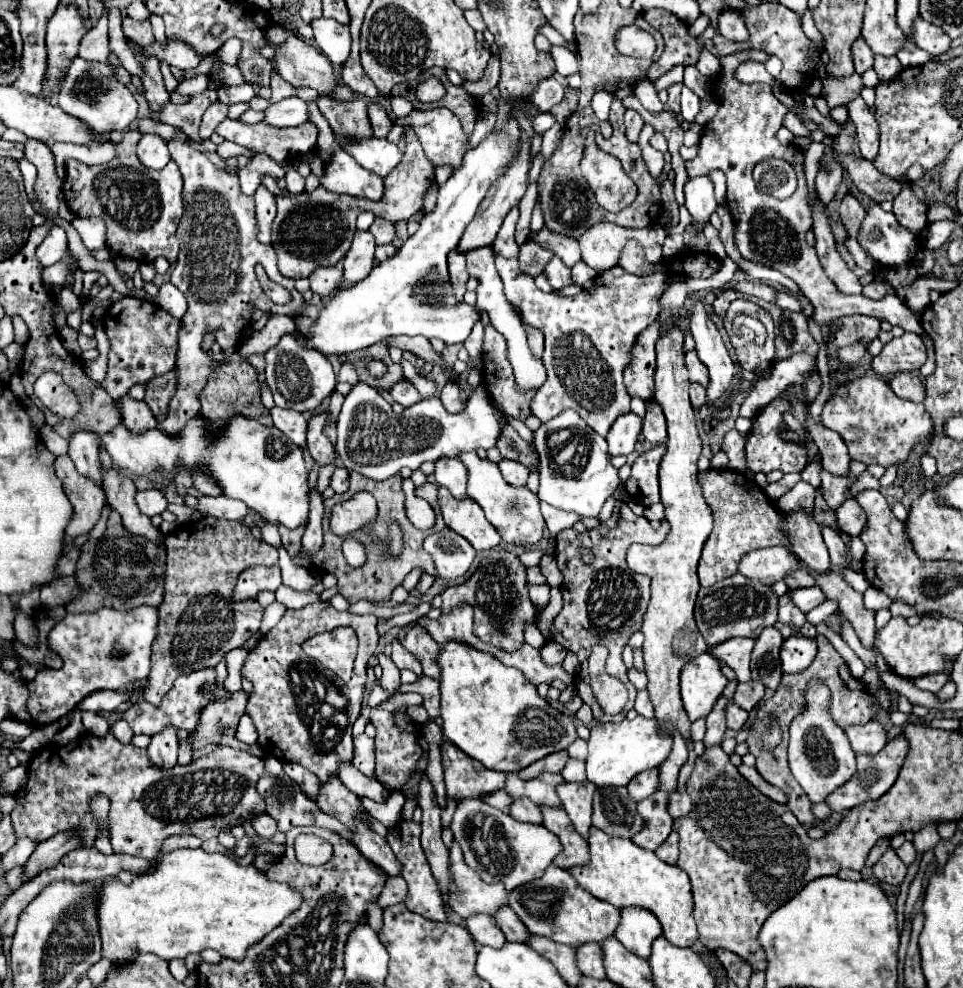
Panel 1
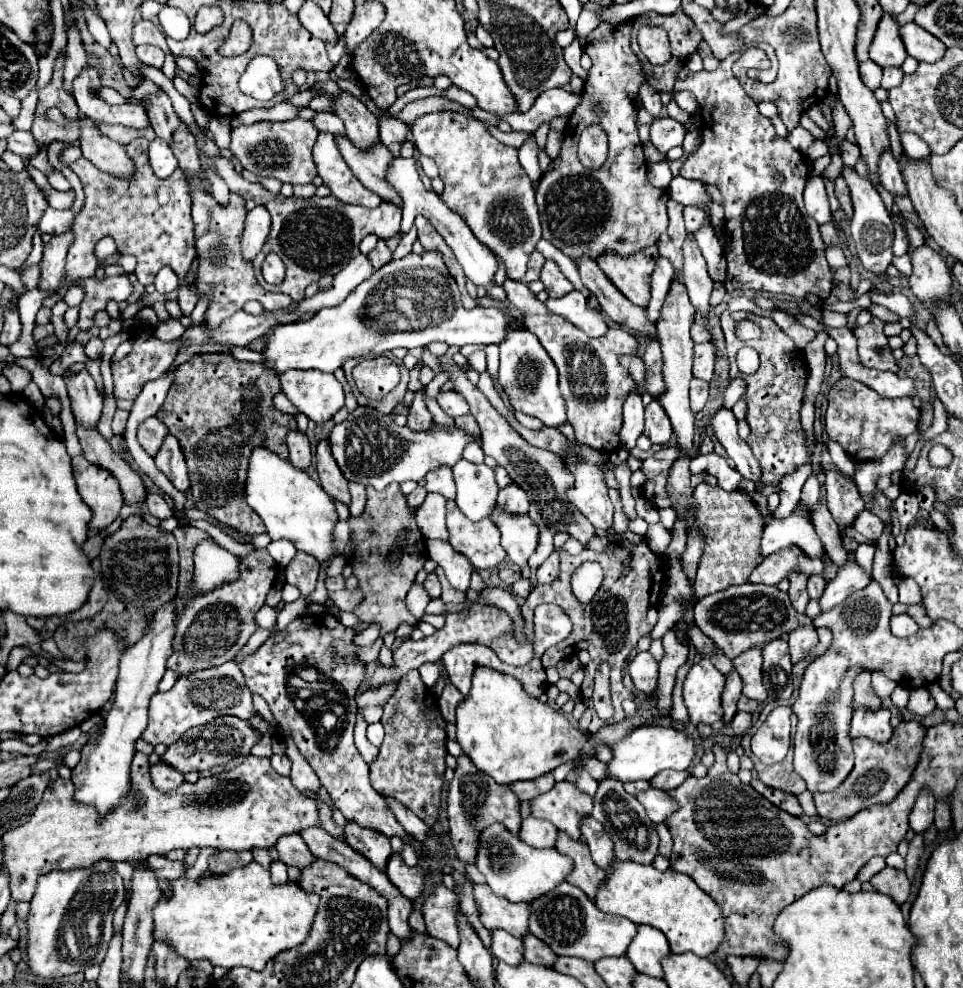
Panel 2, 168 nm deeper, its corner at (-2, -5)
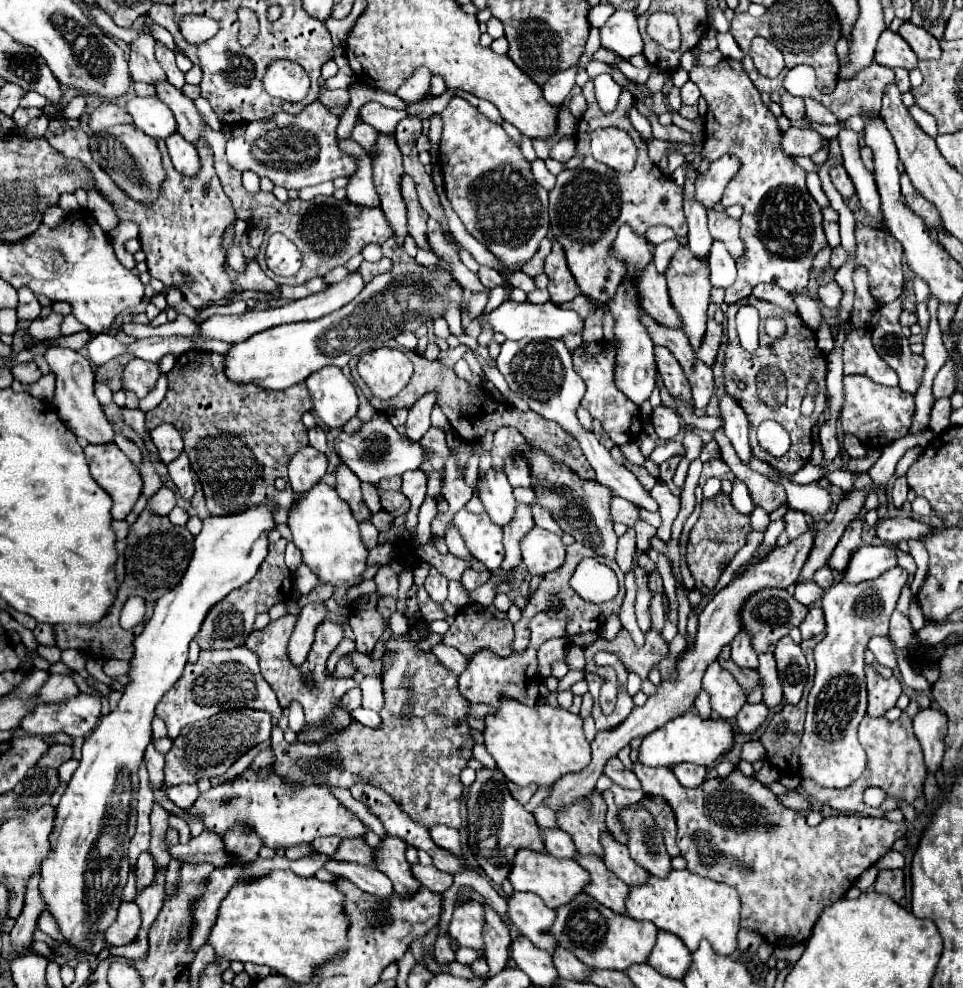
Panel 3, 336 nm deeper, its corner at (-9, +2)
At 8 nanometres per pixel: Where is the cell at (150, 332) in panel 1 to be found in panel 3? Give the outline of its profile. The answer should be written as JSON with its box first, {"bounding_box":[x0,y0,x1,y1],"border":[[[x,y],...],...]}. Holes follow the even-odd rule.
{"bounding_box":[121,357,161,399],"border":[[[135,357],[123,369],[123,377],[121,377],[123,389],[131,389],[139,399],[143,399],[149,391],[153,391],[159,375],[161,375],[161,371],[159,371],[157,363]]]}

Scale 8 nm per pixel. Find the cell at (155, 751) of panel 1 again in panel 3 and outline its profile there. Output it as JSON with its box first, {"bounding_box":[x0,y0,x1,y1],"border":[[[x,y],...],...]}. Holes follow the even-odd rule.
{"bounding_box":[167,783,199,809],"border":[[[189,783],[189,785],[173,785],[173,787],[167,787],[167,797],[181,809],[187,809],[191,807],[191,803],[195,803],[195,799],[199,797],[199,789],[195,783]]]}

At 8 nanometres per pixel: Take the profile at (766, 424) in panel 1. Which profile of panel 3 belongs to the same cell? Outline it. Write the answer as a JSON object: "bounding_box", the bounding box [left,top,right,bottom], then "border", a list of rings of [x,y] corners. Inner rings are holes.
{"bounding_box":[725,297,827,473],"border":[[[747,297],[739,303],[729,305],[729,311],[727,311],[729,343],[727,343],[727,353],[725,353],[725,391],[743,407],[743,411],[749,417],[749,427],[751,427],[749,443],[751,443],[753,455],[761,457],[761,459],[773,459],[775,467],[777,465],[787,465],[787,467],[791,467],[787,473],[795,473],[811,457],[811,449],[813,449],[811,427],[817,421],[817,417],[823,413],[825,403],[827,403],[827,389],[825,389],[827,361],[825,361],[825,353],[817,347],[815,333],[797,315],[783,313],[783,315],[775,315],[775,317],[779,317],[787,323],[787,333],[783,337],[767,335],[765,333],[765,321],[769,317],[761,317],[759,349],[757,349],[755,355],[747,355],[747,351],[743,351],[743,347],[739,345],[739,337],[737,337],[737,329],[735,329],[737,309],[739,309],[739,305],[747,305],[747,303],[749,305],[759,305],[759,299]],[[809,377],[817,379],[819,395],[815,399],[815,411],[807,417],[807,415],[801,413],[801,399],[803,399],[803,391],[805,391],[805,385],[807,385]],[[739,383],[743,383],[745,387],[741,389]],[[765,419],[777,421],[791,435],[791,449],[783,457],[773,457],[765,449],[761,449],[761,445],[757,445],[755,431],[757,431],[759,423],[765,421]]]}

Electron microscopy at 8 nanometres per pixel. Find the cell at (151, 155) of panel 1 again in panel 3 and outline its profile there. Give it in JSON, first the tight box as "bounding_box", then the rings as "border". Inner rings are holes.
{"bounding_box":[165,133,199,175],"border":[[[179,133],[169,135],[165,139],[167,149],[169,149],[169,157],[173,167],[183,173],[183,175],[193,175],[195,171],[199,171],[199,159],[197,159],[197,149],[193,143],[185,141]]]}

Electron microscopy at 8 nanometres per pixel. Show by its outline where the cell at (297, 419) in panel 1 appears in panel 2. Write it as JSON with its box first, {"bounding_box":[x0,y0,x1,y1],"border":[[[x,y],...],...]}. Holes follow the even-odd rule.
{"bounding_box":[286,430,312,472],"border":[[[290,430],[286,444],[288,444],[288,450],[290,450],[292,466],[306,472],[312,464],[312,452],[310,452],[310,442],[308,442],[306,434],[302,434],[300,430]]]}

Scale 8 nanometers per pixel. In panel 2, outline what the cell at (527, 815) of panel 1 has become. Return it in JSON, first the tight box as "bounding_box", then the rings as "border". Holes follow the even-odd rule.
{"bounding_box":[520,816,558,848],"border":[[[530,816],[530,818],[524,818],[522,822],[520,838],[528,842],[528,846],[534,846],[534,848],[554,848],[558,830],[556,826],[552,826],[552,822],[544,822]]]}

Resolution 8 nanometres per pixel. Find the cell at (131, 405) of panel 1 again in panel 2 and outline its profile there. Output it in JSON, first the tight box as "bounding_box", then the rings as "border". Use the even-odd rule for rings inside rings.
{"bounding_box":[138,418,168,456],"border":[[[148,418],[138,426],[138,442],[150,456],[158,454],[166,436],[168,428],[158,418]]]}

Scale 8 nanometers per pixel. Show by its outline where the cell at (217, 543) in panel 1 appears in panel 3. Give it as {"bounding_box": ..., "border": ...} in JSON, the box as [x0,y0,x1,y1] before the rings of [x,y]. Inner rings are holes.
{"bounding_box":[195,539,291,649],"border":[[[279,539],[277,543],[269,545],[269,553],[261,563],[257,575],[237,591],[231,591],[225,599],[221,599],[215,607],[209,609],[199,633],[195,635],[195,641],[199,643],[201,649],[233,649],[243,645],[249,633],[253,631],[255,615],[269,611],[275,603],[287,599],[287,593],[291,591],[291,577],[283,559],[285,543],[287,543],[285,539]]]}

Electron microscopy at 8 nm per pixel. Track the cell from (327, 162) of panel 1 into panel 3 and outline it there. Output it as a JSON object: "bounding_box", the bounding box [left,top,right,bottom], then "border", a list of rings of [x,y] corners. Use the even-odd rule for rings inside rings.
{"bounding_box":[339,139,379,207],"border":[[[339,139],[339,149],[347,155],[351,155],[357,163],[355,173],[349,177],[349,183],[345,187],[347,199],[359,205],[367,207],[377,207],[379,205],[379,195],[373,187],[373,175],[371,175],[371,159],[367,153],[353,141],[353,139]]]}

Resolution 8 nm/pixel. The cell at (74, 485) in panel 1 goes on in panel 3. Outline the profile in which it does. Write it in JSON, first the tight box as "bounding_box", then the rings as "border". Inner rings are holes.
{"bounding_box":[85,445,143,519],"border":[[[87,445],[85,457],[93,479],[113,499],[113,519],[125,519],[141,495],[143,481],[117,445]]]}

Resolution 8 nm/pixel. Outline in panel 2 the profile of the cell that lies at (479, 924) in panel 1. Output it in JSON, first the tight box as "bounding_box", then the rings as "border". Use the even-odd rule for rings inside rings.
{"bounding_box":[490,930,524,966],"border":[[[494,930],[492,932],[492,946],[490,946],[490,952],[510,964],[510,966],[516,966],[524,960],[524,944],[520,942],[520,938],[514,938],[512,934],[504,932],[504,930]]]}

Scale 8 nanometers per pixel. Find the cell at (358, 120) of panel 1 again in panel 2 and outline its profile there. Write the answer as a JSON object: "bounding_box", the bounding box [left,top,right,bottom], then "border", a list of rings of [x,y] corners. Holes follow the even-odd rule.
{"bounding_box":[336,136,400,206],"border":[[[336,136],[336,144],[338,144],[346,164],[354,172],[354,176],[368,190],[378,194],[384,202],[392,202],[392,204],[400,206],[400,194],[396,194],[396,190],[392,190],[392,186],[388,186],[388,182],[384,178],[384,174],[388,172],[388,162],[392,162],[394,156],[382,144],[370,148],[368,152],[360,152],[344,136]]]}

